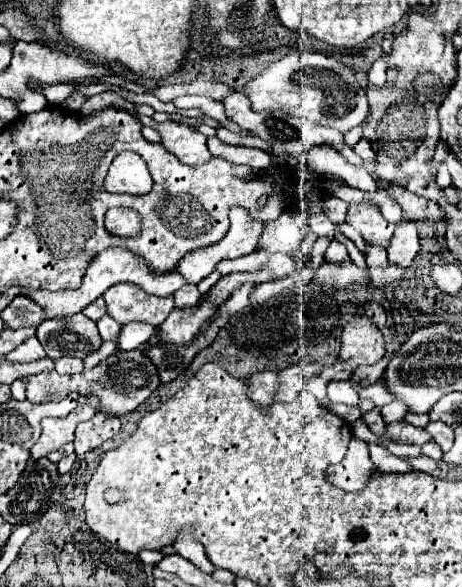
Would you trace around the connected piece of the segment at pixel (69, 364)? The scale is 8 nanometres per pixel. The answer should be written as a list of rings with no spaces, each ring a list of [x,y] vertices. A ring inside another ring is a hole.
[[[63,357],[55,361],[55,371],[57,373],[81,373],[85,369],[83,361],[77,357]]]

